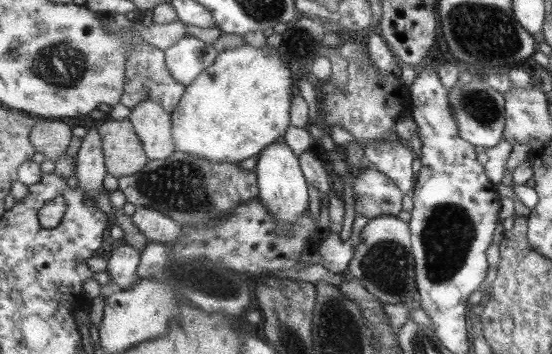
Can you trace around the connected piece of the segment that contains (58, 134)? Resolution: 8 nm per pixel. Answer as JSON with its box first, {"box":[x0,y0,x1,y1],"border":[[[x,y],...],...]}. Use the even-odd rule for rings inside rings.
{"box":[31,119,74,162],"border":[[[42,119],[40,124],[34,128],[31,139],[37,145],[39,152],[53,162],[60,156],[64,156],[70,148],[70,142],[74,140],[70,124],[61,120],[51,121]]]}

